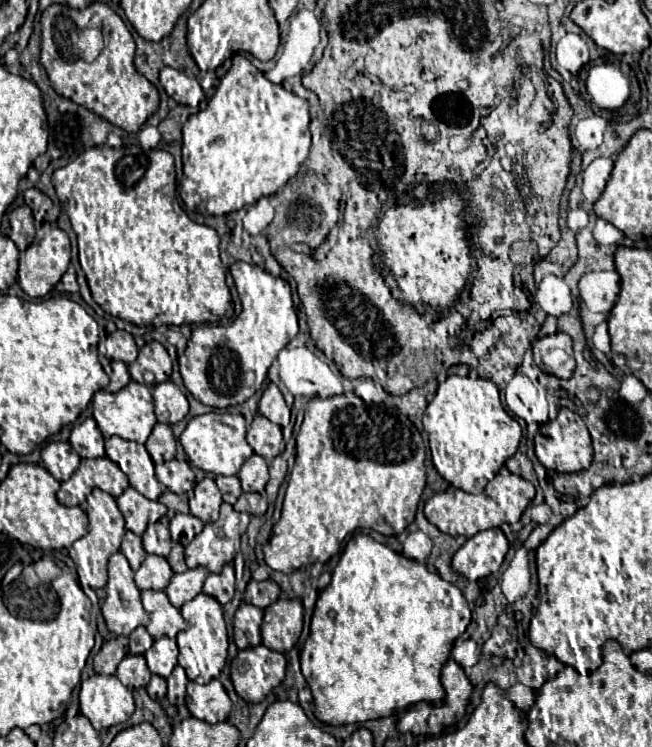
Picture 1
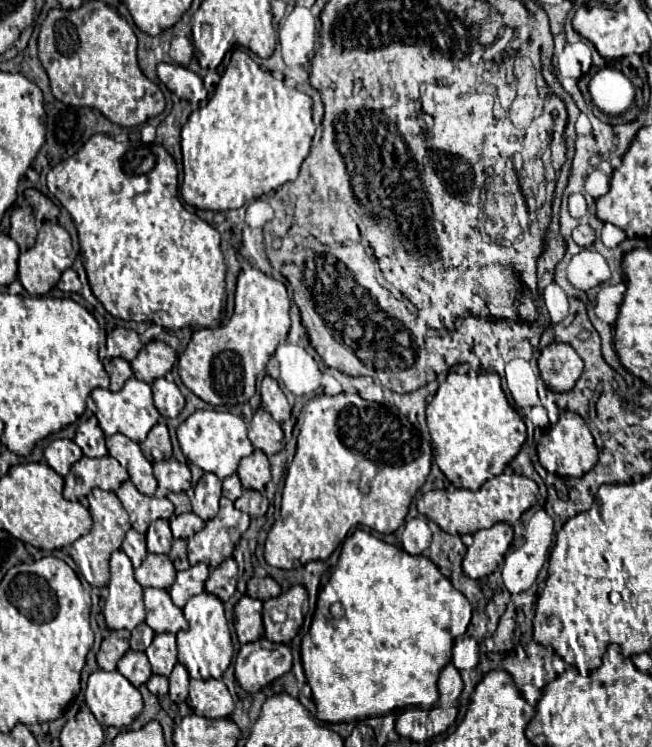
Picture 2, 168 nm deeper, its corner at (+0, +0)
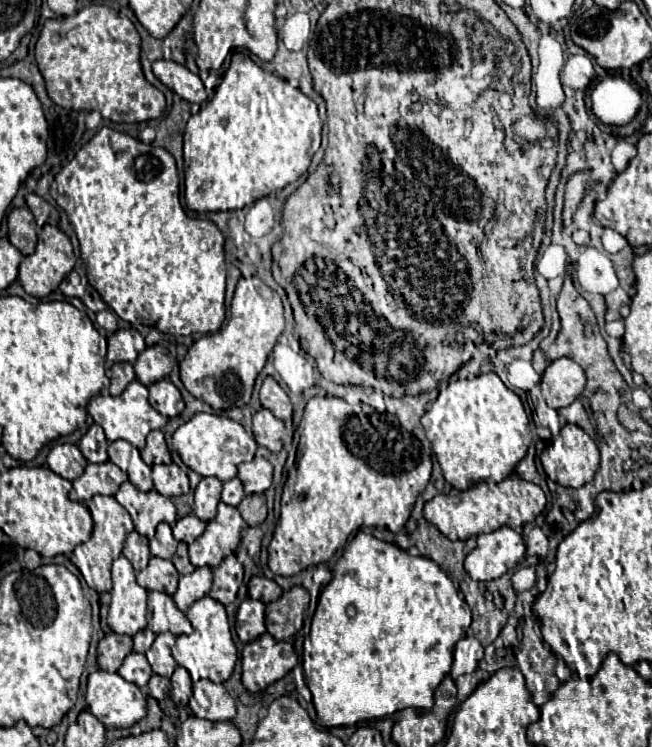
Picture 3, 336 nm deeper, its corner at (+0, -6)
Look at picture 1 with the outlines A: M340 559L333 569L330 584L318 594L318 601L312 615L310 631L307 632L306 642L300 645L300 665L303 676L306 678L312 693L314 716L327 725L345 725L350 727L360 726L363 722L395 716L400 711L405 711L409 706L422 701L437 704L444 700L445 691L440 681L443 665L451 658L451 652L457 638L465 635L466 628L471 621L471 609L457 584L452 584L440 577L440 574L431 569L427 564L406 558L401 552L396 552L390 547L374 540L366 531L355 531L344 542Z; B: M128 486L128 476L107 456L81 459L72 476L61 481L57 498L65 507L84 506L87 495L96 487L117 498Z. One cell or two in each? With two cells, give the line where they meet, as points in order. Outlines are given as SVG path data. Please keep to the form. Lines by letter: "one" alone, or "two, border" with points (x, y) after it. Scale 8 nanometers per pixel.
A: one
B: one

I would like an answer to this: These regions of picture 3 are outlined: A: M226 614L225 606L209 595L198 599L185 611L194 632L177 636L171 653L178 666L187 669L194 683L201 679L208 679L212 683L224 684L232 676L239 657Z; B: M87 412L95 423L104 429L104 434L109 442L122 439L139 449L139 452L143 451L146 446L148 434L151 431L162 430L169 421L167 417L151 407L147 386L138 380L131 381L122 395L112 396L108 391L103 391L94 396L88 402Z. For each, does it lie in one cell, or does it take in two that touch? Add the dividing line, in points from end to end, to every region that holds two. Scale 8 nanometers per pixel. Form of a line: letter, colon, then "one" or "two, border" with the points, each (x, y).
A: one
B: one

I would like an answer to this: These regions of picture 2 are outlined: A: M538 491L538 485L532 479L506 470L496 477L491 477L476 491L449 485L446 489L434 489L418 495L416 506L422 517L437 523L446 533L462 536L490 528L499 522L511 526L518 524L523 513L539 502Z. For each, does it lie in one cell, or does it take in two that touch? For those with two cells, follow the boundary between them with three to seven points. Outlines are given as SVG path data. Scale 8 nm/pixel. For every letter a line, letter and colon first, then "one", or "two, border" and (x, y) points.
A: one

